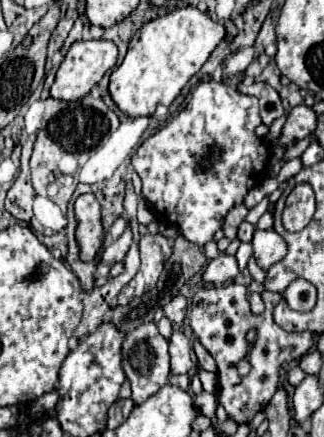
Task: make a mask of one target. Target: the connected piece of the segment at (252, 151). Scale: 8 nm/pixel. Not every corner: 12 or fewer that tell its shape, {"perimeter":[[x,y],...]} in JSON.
{"perimeter":[[201,82],[131,158],[203,250],[261,184],[257,98]]}

